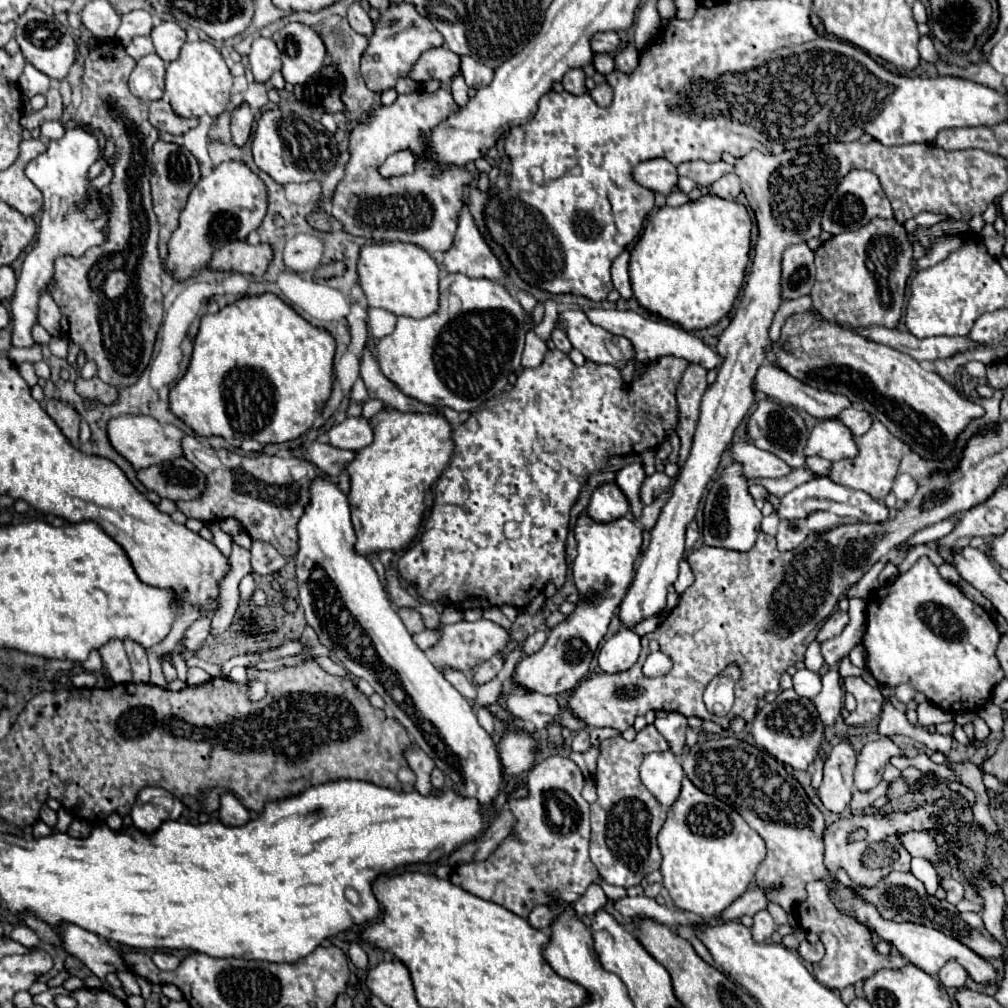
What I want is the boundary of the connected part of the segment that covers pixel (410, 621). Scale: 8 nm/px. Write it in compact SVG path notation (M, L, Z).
M399 608L399 616L401 616L405 628L407 628L411 634L425 630L425 624L423 624L423 620L421 620L421 614L419 614L415 608Z

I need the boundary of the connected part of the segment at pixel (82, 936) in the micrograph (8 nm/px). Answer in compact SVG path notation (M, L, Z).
M59 924L57 934L61 938L61 946L63 946L65 954L71 954L71 956L79 958L83 964L87 964L91 968L91 972L101 978L104 990L123 1001L126 1000L127 996L121 988L111 988L105 980L109 972L127 970L123 964L121 952L111 948L107 944L107 940L103 940L97 934L93 934L85 928L79 928L75 924Z

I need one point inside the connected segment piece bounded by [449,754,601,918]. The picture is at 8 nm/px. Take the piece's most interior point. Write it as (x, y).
(546, 856)

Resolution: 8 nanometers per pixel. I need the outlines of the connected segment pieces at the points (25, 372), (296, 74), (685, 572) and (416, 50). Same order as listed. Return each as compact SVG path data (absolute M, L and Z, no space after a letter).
M23 362L23 364L19 364L17 366L17 370L19 370L19 374L23 376L23 380L29 384L29 386L35 386L37 384L37 374L35 374L35 368L33 368L33 362Z
M291 22L273 34L281 52L283 78L289 84L305 84L325 60L325 44L307 24Z
M681 560L681 570L679 570L679 578L675 580L675 592L677 594L681 594L689 584L693 582L693 572L691 572L691 568L689 568L689 564L685 562L685 560Z
M401 2L391 4L387 10L381 12L379 20L375 22L373 36L369 36L369 46L361 56L361 76L369 90L373 92L385 92L389 88L395 88L397 78L409 76L413 64L419 60L419 56L429 50L443 44L441 32L431 24L429 18L421 16L413 4Z

